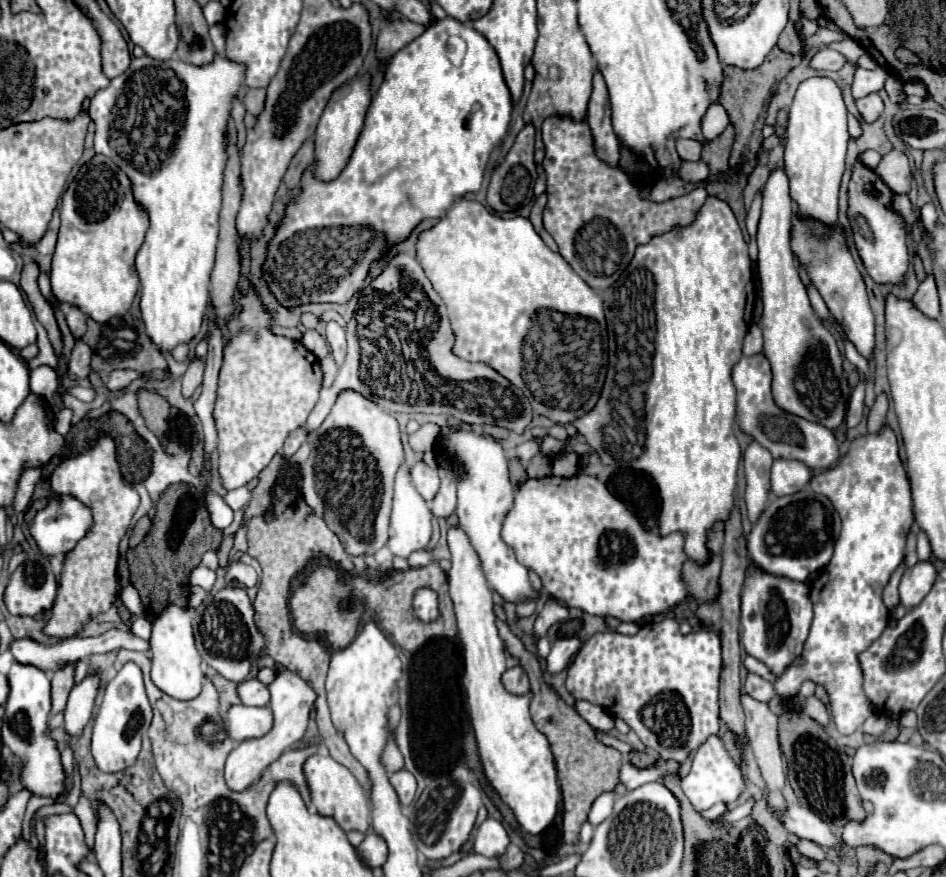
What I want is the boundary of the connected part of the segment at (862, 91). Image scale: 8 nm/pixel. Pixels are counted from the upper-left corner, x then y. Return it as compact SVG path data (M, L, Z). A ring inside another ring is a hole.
M857 68L855 80L853 80L853 86L851 86L853 98L857 100L857 98L863 98L871 92L879 92L885 84L885 78L887 78L887 72L883 68L877 68L877 70Z

